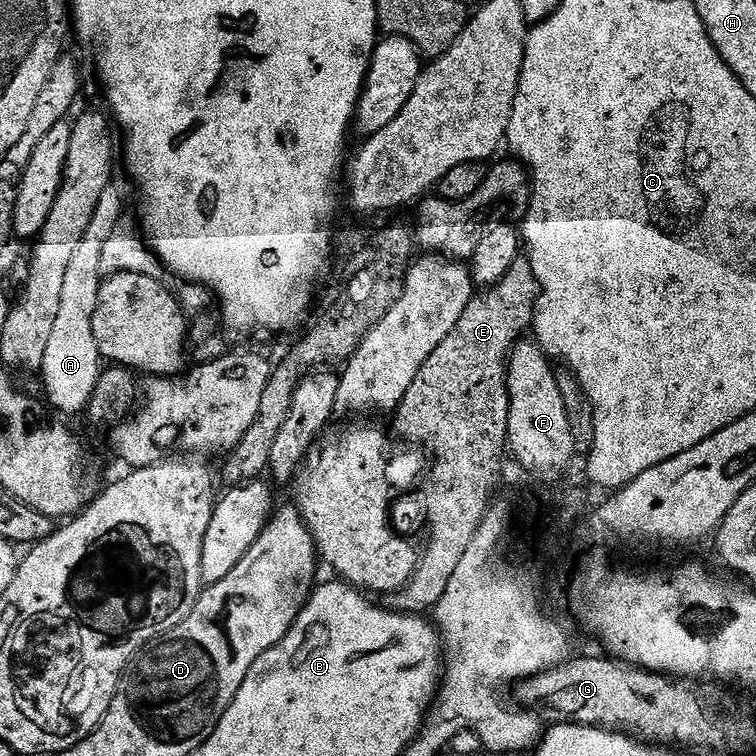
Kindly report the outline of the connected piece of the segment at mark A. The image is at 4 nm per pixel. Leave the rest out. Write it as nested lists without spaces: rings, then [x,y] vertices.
[[[109,184],[102,194],[98,210],[94,210],[94,218],[90,226],[86,226],[86,234],[82,234],[82,242],[78,242],[74,249],[64,275],[58,319],[54,321],[50,333],[50,343],[46,346],[46,358],[42,369],[44,388],[48,391],[47,403],[53,409],[56,407],[57,413],[83,413],[92,401],[92,395],[100,381],[102,357],[98,350],[98,342],[94,342],[94,310],[98,310],[98,290],[102,279],[102,246],[106,246],[106,238],[110,238],[110,234],[118,230],[119,224],[116,223],[124,212],[124,192],[118,184]]]

